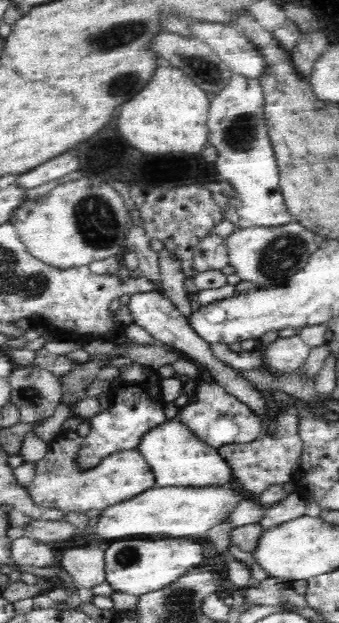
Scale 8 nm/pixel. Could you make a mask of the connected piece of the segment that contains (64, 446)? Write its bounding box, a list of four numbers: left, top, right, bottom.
[27,430,157,513]

